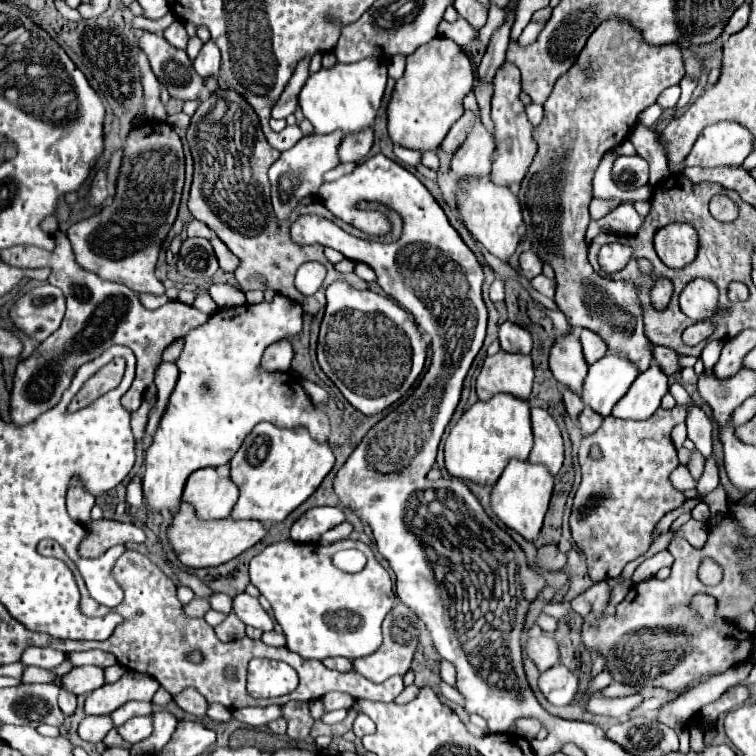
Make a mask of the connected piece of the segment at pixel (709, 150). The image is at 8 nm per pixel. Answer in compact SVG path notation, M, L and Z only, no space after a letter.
M722 120L706 126L706 136L700 136L684 158L684 168L690 166L730 166L742 164L754 150L754 136L738 122Z

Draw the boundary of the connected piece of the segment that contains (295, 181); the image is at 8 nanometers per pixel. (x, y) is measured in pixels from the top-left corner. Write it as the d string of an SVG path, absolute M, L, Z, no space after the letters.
M332 132L330 136L310 134L304 136L294 148L282 152L282 156L270 166L270 184L272 184L272 206L278 222L284 222L290 212L304 200L304 196L318 194L322 186L322 176L338 166L338 144L342 140L342 132Z

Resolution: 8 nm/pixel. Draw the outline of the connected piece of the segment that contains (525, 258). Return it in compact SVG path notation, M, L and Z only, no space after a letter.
M528 250L520 254L520 270L522 270L522 276L530 280L542 272L542 262L538 260L538 256L532 250Z

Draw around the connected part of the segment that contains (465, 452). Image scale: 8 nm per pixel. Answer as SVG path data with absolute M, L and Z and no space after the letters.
M496 394L488 402L476 402L474 406L470 406L450 430L444 446L446 470L456 478L494 486L508 460L512 456L526 460L530 450L532 424L528 400L516 398L512 394Z

